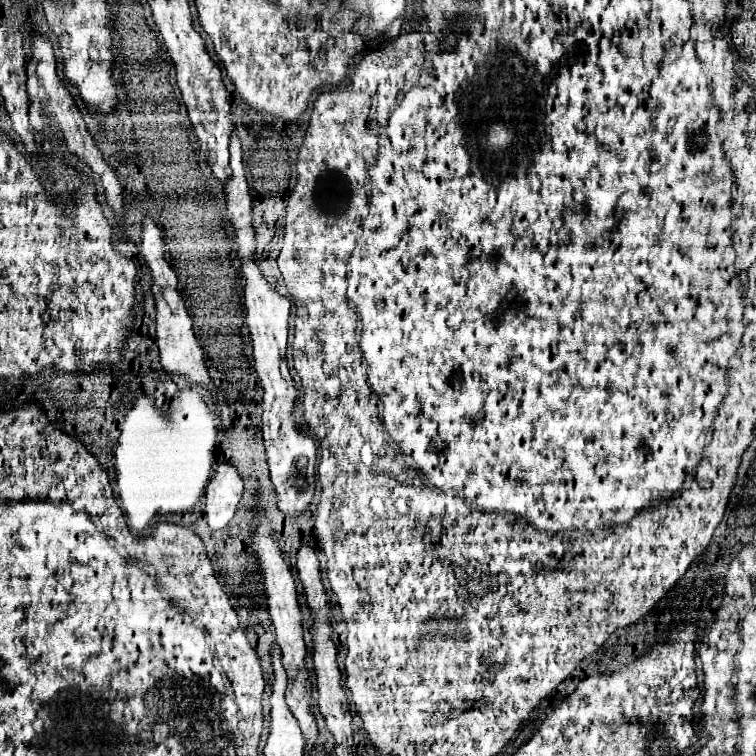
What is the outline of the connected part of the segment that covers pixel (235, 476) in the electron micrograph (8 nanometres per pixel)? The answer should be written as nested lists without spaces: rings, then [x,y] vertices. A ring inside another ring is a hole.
[[[222,464],[212,476],[206,492],[206,520],[212,530],[222,530],[232,520],[242,498],[242,478],[230,464]]]

